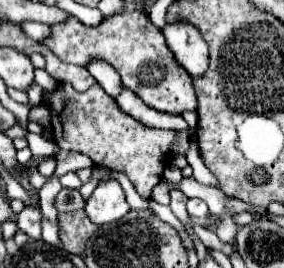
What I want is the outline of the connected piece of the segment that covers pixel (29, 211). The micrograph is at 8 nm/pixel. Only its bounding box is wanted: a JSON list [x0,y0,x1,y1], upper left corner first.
[18,204,42,238]

